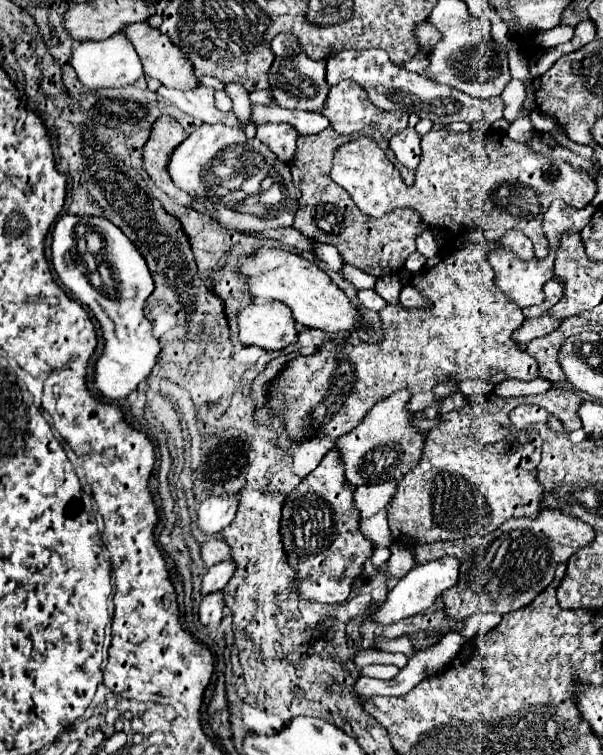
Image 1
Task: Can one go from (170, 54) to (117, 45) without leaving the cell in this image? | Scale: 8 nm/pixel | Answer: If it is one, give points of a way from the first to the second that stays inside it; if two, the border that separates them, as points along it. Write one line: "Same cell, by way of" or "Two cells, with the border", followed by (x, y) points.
Two cells, with the border (121, 31), (121, 34), (126, 35), (133, 43), (139, 58), (142, 60), (146, 75), (159, 80), (163, 85)

